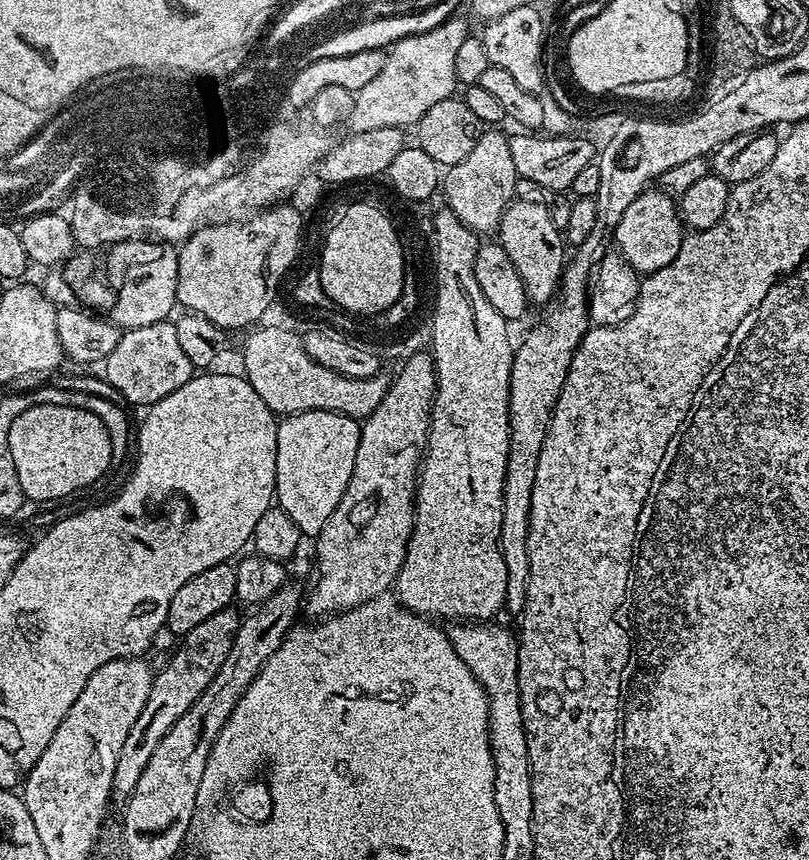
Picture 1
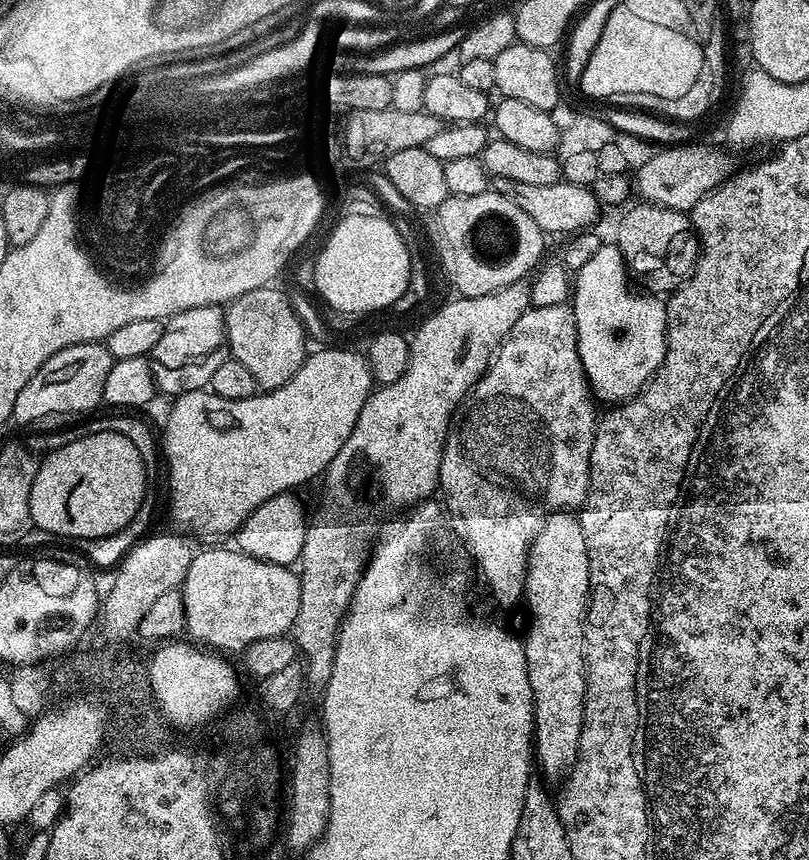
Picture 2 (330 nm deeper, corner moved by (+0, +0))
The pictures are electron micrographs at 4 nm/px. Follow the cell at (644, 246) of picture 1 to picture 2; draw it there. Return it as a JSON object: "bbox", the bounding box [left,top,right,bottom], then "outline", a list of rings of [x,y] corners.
{"bbox":[570,242,668,406],"outline":[[[604,242],[586,262],[586,266],[576,271],[571,289],[570,307],[578,334],[578,358],[582,362],[584,377],[588,380],[589,392],[601,405],[608,404],[604,406],[619,406],[626,400],[633,400],[659,370],[668,345],[667,303],[659,295],[645,294],[635,287],[632,289],[628,280],[630,269],[620,249],[615,243]]]}

